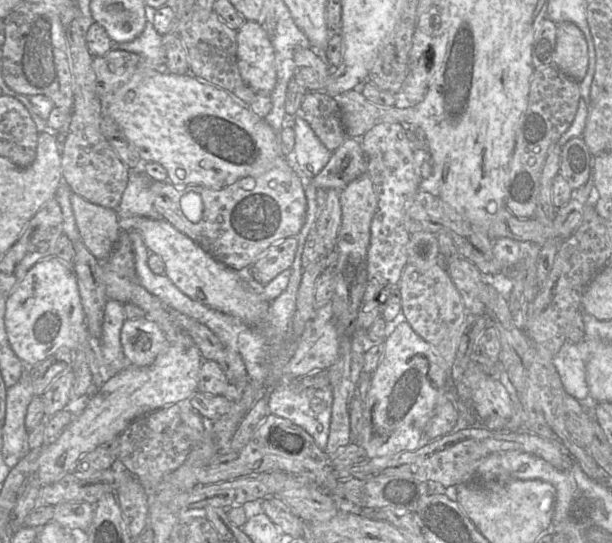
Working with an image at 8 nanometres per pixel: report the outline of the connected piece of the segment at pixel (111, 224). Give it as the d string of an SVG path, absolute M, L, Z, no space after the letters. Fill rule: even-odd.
M74 192L70 202L85 247L98 261L105 261L120 231L116 210L92 203Z

